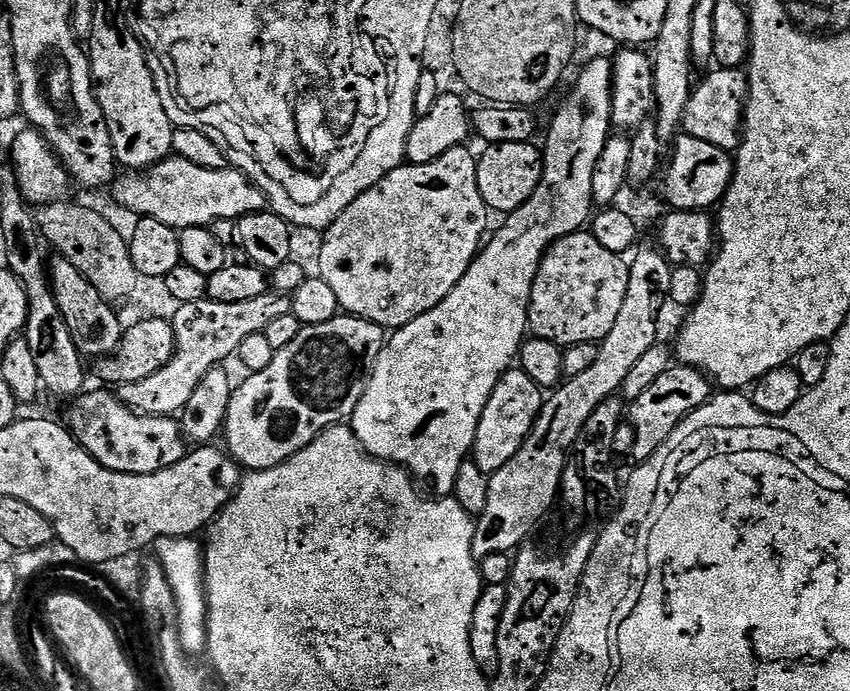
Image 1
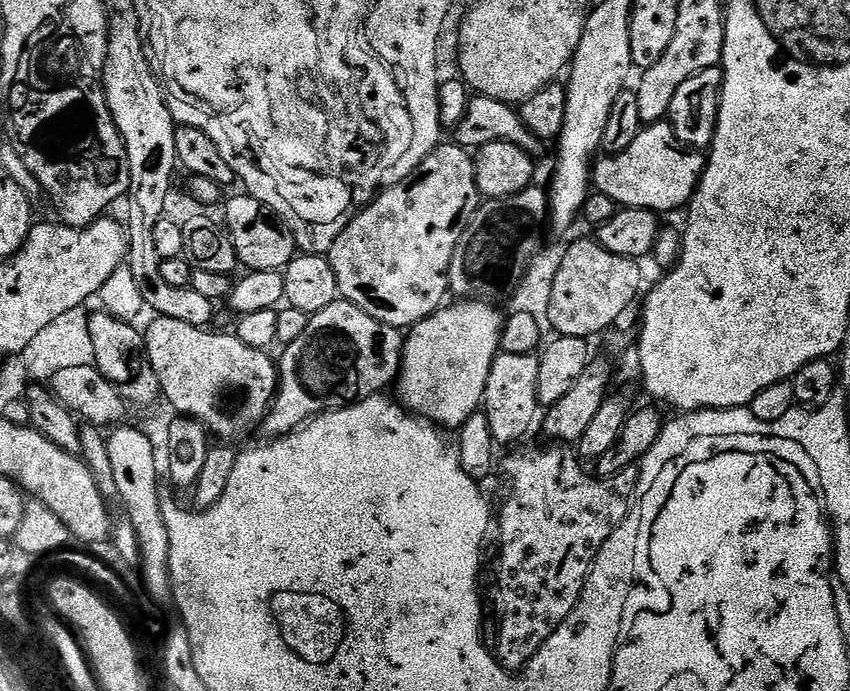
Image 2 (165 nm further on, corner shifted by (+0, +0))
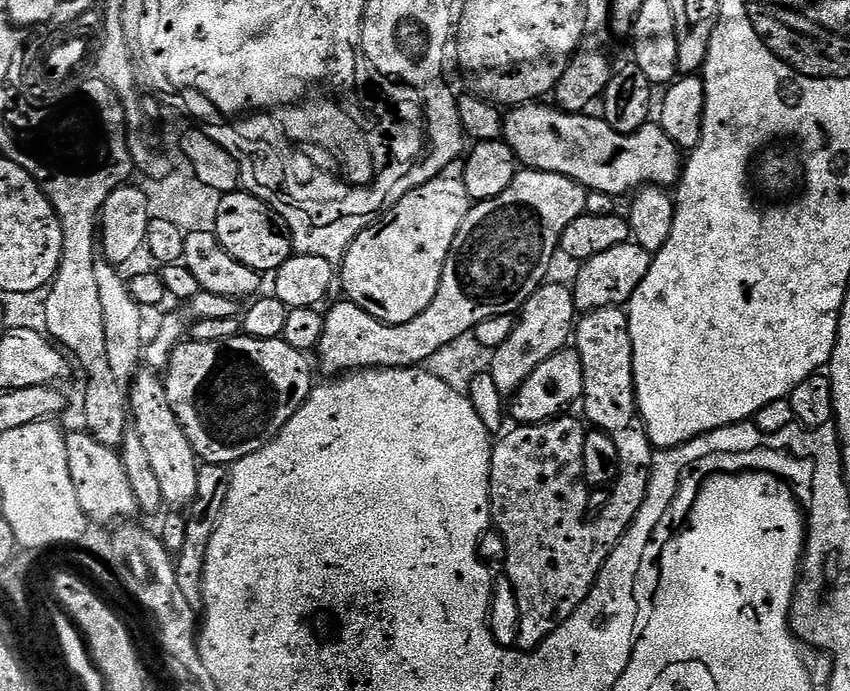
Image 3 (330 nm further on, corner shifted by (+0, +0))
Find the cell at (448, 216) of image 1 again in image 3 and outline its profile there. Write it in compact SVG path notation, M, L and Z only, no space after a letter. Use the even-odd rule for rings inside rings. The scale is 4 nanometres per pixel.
M457 162L446 166L446 170L442 170L434 178L430 178L430 182L426 182L422 186L410 189L405 196L399 197L391 205L388 211L379 217L375 222L369 223L358 234L358 238L354 238L354 242L349 246L348 253L344 256L344 263L338 268L338 284L344 287L343 295L351 300L353 304L357 304L362 310L366 310L366 314L370 314L374 318L378 318L384 324L401 324L402 322L410 322L410 318L418 318L418 314L422 314L422 310L426 310L426 306L430 306L430 302L434 302L434 298L438 294L438 286L442 282L442 270L444 263L449 254L452 253L454 246L454 238L458 234L458 230L462 226L462 222L466 218L468 209L472 207L474 201L468 196L466 190L466 182L464 181L463 163Z

